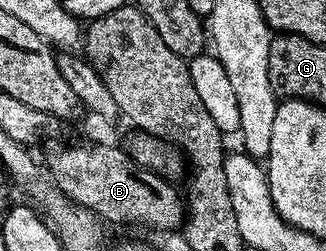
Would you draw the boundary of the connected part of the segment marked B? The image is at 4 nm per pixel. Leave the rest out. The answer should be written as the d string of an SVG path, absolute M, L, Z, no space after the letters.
M52 144L45 150L44 158L47 173L56 188L62 190L76 205L90 209L94 215L99 216L109 225L141 224L144 228L157 228L157 233L163 234L177 231L186 219L186 204L181 193L179 196L172 189L175 187L157 172L151 172L135 164L124 152L123 147L111 148L108 144L82 144L80 146Z

